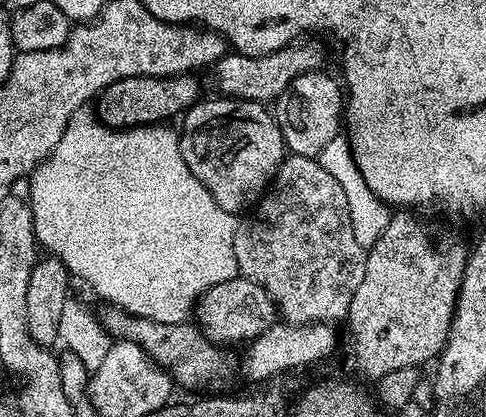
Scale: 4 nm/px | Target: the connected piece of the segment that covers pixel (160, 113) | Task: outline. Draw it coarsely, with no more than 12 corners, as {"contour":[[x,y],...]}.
{"contour":[[196,74],[127,77],[95,100],[106,127],[176,120],[202,98]]}

